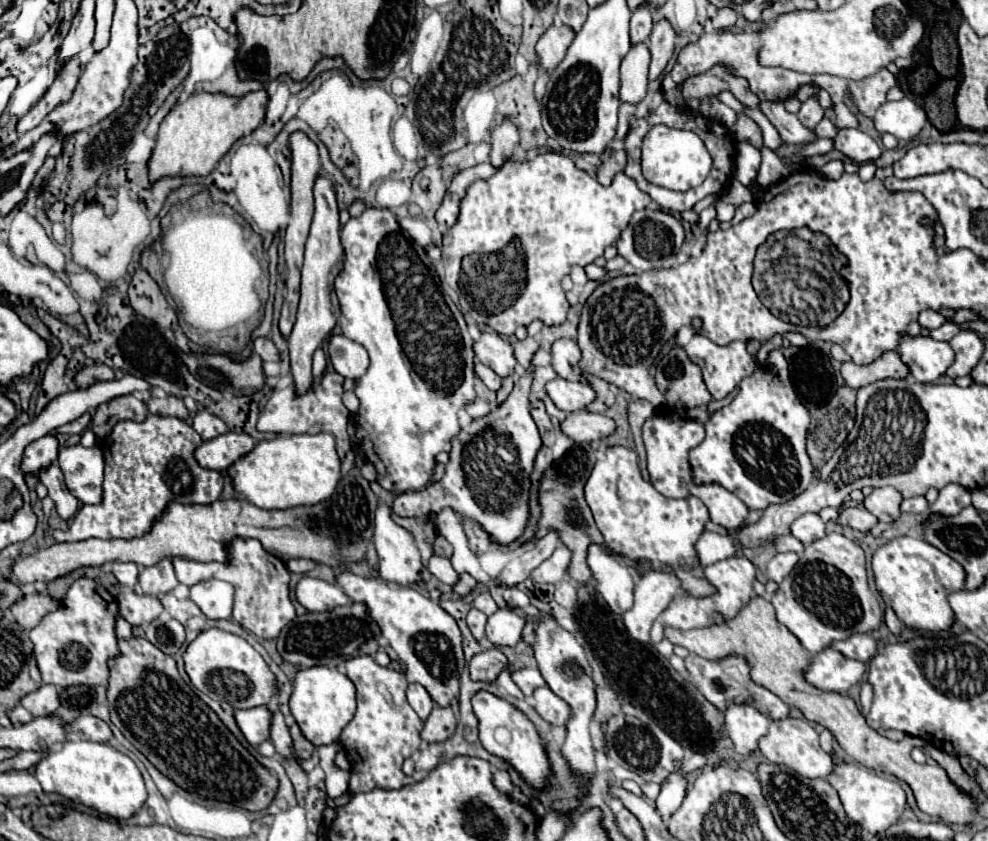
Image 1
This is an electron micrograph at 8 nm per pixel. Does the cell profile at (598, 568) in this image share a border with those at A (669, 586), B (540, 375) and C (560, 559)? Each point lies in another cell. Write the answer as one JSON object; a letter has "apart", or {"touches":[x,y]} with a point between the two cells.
{"A":{"touches":[632,597]},"B":"apart","C":"apart"}

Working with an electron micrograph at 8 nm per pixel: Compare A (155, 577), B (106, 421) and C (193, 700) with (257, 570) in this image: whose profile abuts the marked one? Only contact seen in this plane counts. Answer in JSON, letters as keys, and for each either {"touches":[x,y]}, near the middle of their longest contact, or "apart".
{"A":{"touches":[174,571]},"B":"apart","C":"apart"}

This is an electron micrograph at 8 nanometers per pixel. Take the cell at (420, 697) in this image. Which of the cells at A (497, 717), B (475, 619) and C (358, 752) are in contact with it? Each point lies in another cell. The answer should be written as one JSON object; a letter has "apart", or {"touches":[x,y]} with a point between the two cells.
{"A":"apart","B":"apart","C":{"touches":[411,705]}}

